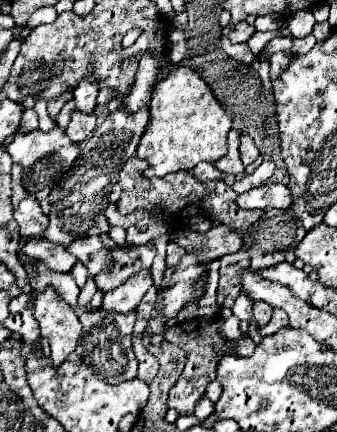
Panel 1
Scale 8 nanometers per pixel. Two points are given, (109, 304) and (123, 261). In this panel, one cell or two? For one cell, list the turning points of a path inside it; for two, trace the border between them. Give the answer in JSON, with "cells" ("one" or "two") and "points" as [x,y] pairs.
{"cells":"two","points":[[104,293],[110,292],[110,290],[123,284],[132,274],[144,271],[145,269],[151,269]]}

